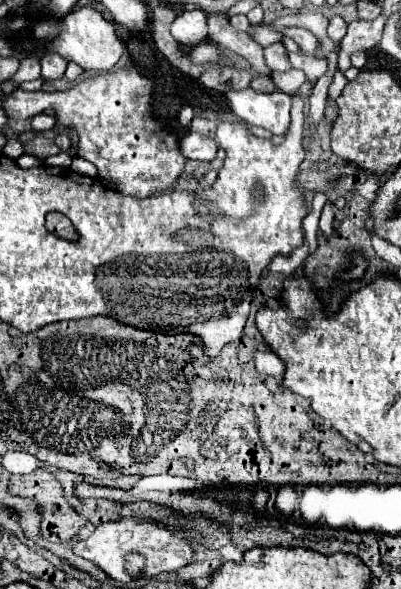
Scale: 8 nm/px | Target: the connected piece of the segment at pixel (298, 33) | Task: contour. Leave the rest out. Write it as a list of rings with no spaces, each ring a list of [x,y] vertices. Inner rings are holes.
[[[290,26],[290,28],[284,28],[282,34],[288,36],[288,38],[292,38],[302,48],[304,54],[312,54],[318,48],[318,40],[306,28],[294,28],[294,26]]]

